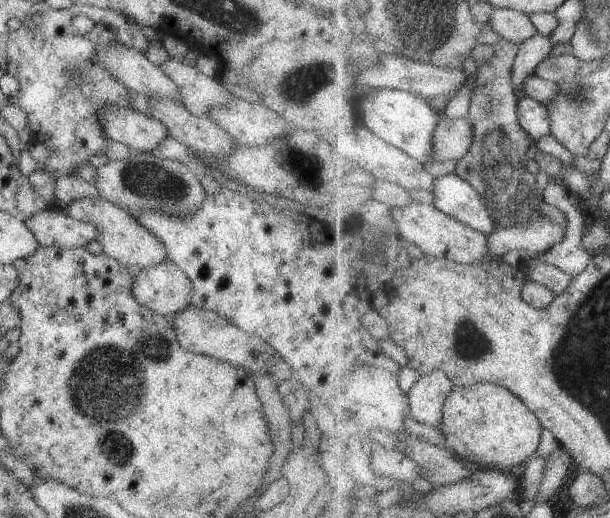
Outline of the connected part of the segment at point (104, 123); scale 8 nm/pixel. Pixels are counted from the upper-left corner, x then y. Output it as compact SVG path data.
M102 106L97 123L110 140L126 145L133 152L151 151L168 136L159 121L129 107Z

